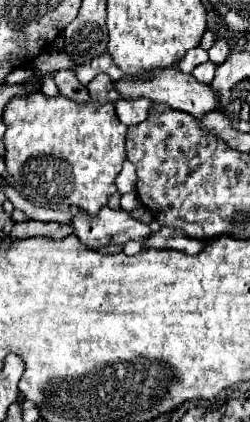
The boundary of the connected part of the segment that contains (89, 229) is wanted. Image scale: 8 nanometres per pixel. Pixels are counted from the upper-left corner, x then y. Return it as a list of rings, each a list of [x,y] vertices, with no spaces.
[[[102,207],[96,215],[78,209],[68,225],[72,227],[72,233],[92,249],[100,249],[110,243],[126,243],[132,239],[142,241],[150,235],[148,225],[132,219],[130,213],[122,209],[114,211],[110,207]]]

